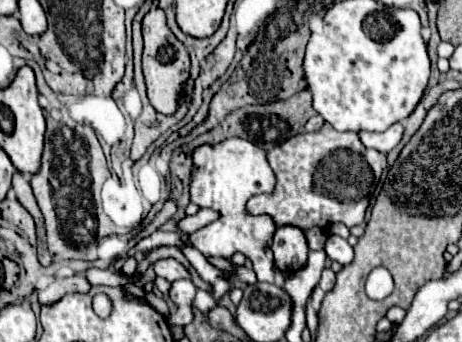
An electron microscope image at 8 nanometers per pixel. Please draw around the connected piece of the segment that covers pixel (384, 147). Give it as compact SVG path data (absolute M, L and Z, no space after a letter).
M394 123L392 127L388 127L388 129L382 131L382 133L368 133L368 131L362 131L362 133L360 133L360 139L362 139L364 147L382 151L382 153L386 155L388 151L392 151L392 149L400 143L402 135L404 135L404 127L402 127L400 123Z

